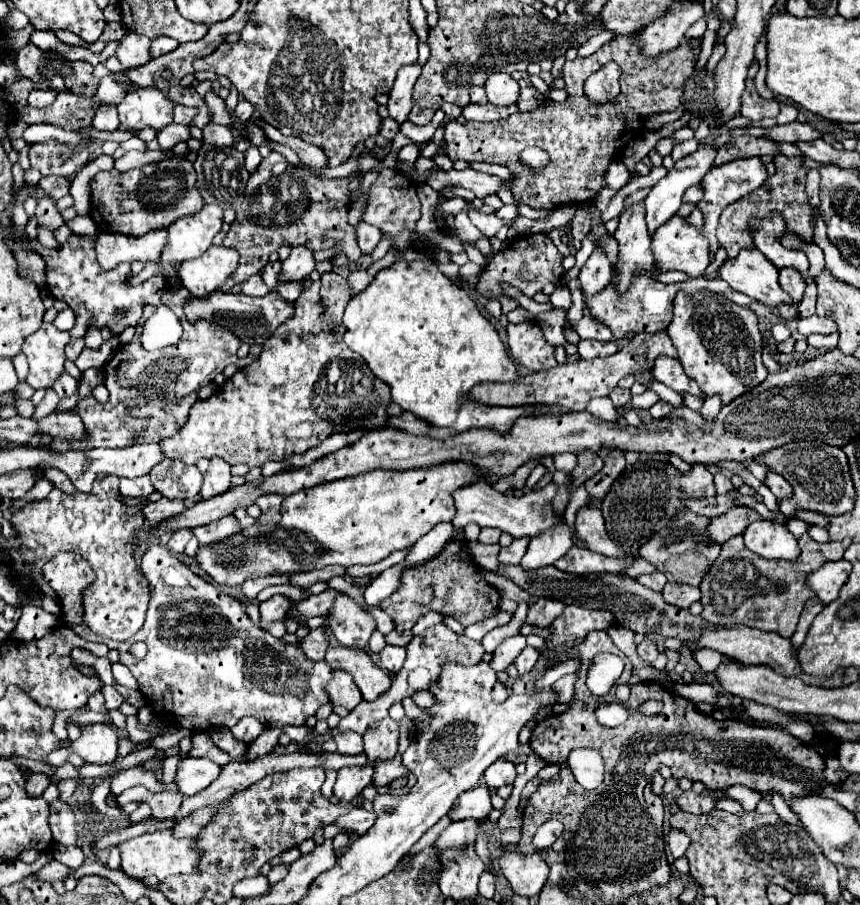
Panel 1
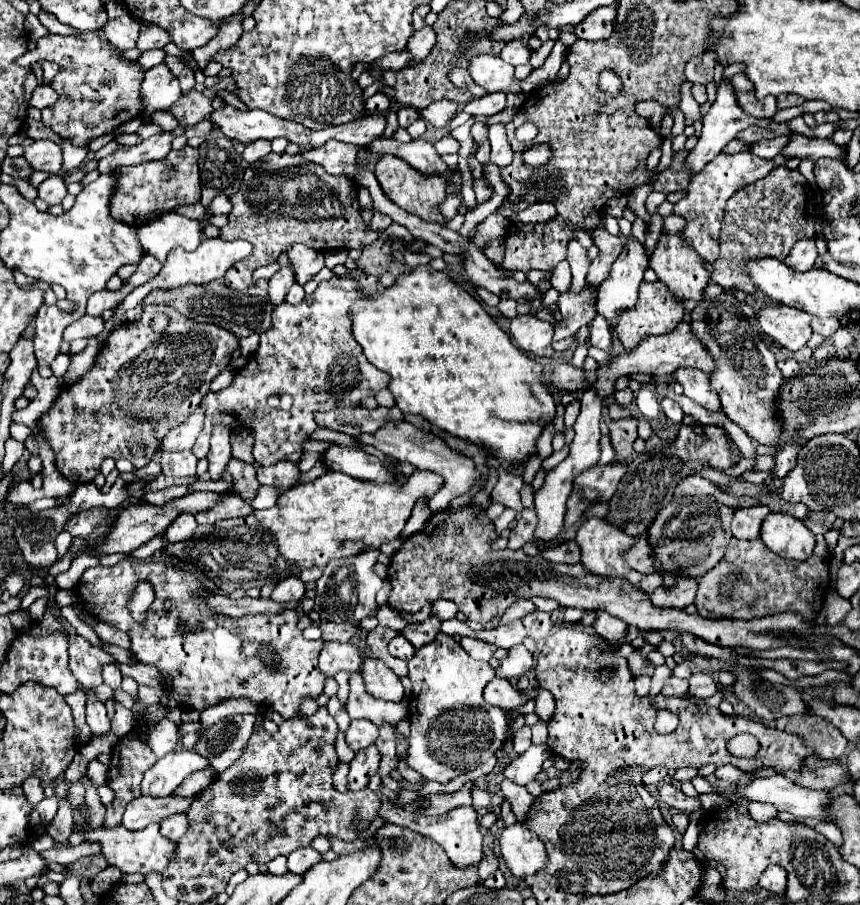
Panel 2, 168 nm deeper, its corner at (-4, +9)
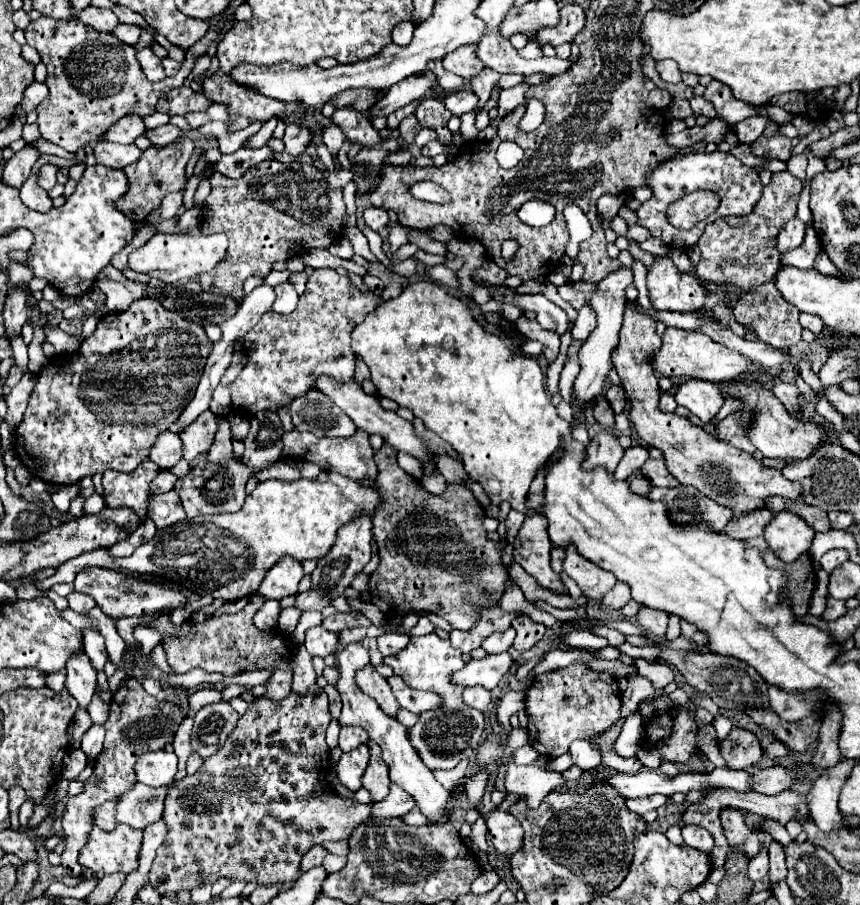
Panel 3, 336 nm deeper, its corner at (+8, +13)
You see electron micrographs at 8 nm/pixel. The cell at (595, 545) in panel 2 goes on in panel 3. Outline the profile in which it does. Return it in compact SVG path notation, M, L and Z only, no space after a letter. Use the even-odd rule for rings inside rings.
M568 544L566 548L564 572L580 586L588 600L596 602L602 600L606 592L616 584L616 576L612 576L612 572L604 572L590 560L584 560L584 556L580 556L576 548L572 548L572 544Z

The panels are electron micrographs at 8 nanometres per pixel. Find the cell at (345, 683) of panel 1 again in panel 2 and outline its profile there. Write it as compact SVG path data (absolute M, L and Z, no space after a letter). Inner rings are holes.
M324 642L320 652L320 670L326 676L334 676L340 670L358 672L362 664L362 654L356 644L342 644L342 642Z

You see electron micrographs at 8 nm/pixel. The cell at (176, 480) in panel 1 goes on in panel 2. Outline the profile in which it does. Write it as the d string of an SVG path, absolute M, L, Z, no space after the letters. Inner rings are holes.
M190 450L184 452L162 452L160 466L166 476L194 476L196 474L196 456Z

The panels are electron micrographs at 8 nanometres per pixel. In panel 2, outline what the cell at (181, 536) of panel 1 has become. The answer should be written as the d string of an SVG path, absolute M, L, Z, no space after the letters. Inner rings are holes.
M180 514L170 526L168 526L168 530L166 530L166 538L168 538L168 542L182 542L184 538L188 538L188 536L192 536L192 532L196 530L196 520L194 520L194 516L192 514Z

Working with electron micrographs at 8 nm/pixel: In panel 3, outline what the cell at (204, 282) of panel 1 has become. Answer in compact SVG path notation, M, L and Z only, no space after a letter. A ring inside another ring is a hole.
M156 234L140 250L130 254L128 266L138 274L148 274L152 280L174 284L182 278L196 280L200 274L210 272L220 260L224 260L228 238L224 234L190 236L190 234Z

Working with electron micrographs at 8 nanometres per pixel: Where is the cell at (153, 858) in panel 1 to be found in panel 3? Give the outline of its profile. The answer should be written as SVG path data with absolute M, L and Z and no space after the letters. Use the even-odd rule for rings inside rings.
M118 824L112 832L104 832L94 826L90 832L90 844L80 850L78 862L98 878L114 872L130 874L138 868L140 844L142 830Z

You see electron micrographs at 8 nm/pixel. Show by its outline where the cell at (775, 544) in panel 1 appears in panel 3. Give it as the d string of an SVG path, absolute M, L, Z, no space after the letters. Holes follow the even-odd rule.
M778 512L768 528L764 528L764 538L782 562L794 562L800 554L810 550L814 530L794 512Z

